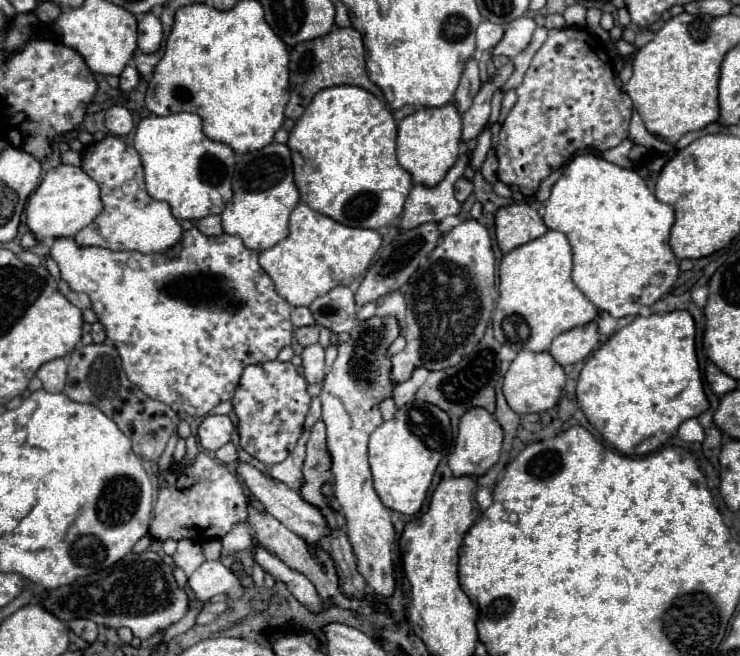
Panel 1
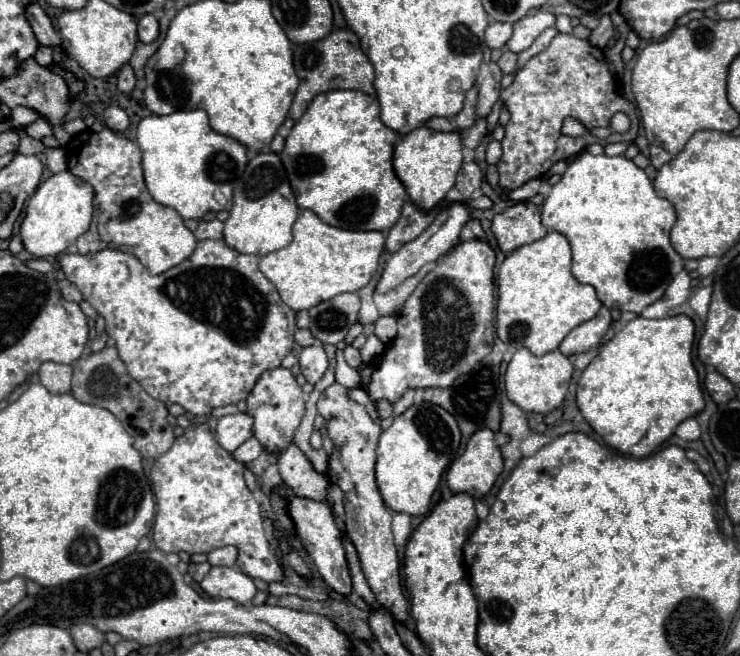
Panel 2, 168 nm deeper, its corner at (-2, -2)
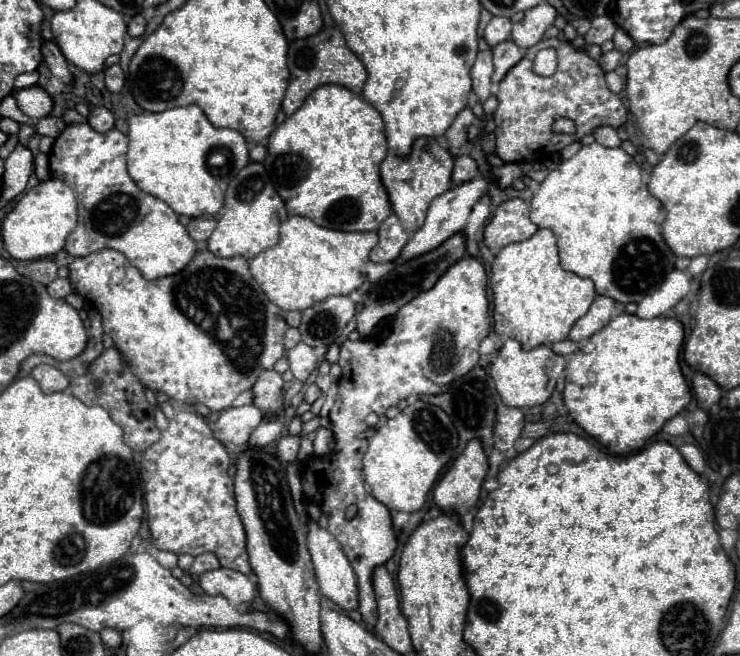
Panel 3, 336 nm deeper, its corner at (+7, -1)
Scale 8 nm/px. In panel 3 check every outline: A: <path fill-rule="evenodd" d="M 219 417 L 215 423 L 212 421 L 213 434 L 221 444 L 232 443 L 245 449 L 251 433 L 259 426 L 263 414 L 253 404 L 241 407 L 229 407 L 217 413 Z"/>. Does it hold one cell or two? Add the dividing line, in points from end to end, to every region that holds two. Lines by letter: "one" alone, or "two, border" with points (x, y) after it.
A: one

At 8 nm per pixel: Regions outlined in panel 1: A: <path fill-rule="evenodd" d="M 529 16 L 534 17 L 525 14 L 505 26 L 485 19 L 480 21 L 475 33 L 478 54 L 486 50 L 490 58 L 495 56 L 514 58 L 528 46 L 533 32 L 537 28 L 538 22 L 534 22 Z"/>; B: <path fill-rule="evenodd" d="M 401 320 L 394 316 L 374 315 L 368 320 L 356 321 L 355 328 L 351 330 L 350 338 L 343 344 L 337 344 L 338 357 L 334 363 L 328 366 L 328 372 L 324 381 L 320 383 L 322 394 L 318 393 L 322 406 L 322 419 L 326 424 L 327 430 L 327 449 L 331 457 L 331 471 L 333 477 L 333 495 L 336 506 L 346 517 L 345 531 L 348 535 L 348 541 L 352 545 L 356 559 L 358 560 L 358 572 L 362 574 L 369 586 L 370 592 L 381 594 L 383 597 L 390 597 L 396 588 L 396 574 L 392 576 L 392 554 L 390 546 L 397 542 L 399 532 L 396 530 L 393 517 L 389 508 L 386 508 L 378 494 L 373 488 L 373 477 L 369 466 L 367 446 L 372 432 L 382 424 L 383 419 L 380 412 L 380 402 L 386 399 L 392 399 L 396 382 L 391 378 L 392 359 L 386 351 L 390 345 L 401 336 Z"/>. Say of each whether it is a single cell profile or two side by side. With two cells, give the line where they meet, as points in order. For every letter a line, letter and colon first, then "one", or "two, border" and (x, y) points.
A: two, border (504, 26), (501, 38), (489, 52)
B: one

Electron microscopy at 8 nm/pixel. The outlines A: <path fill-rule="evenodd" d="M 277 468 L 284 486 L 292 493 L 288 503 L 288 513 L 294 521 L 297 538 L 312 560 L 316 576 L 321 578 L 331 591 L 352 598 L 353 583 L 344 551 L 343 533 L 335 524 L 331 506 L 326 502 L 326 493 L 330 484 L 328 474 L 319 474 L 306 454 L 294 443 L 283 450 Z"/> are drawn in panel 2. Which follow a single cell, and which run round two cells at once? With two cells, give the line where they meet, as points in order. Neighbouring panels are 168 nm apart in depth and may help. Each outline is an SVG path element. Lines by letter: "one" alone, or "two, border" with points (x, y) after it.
A: two, border (292, 494), (316, 501), (325, 501)

